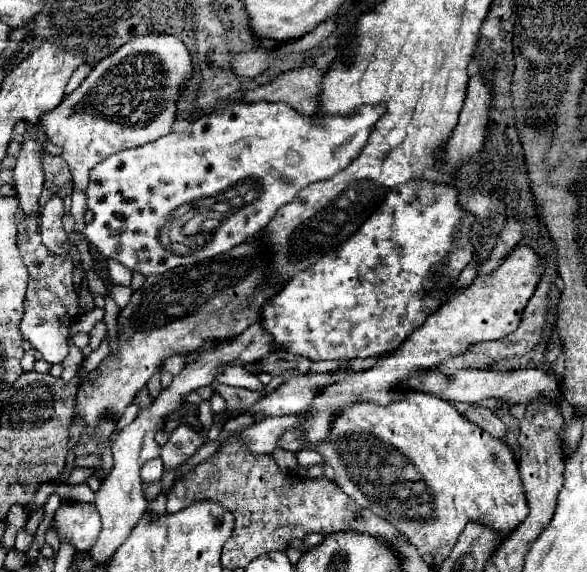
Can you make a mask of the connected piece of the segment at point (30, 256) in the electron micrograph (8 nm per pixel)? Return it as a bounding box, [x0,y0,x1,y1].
[16,208,78,364]

